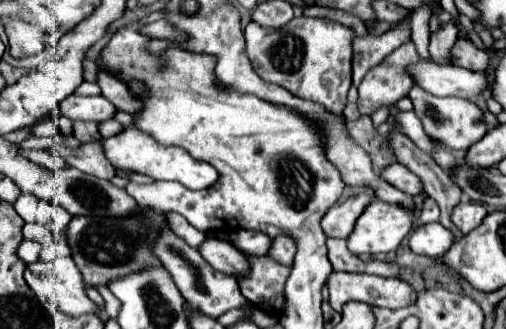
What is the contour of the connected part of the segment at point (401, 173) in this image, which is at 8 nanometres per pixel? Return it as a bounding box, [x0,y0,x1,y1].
[382,163,424,197]

